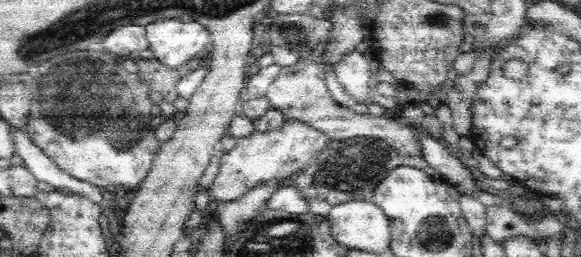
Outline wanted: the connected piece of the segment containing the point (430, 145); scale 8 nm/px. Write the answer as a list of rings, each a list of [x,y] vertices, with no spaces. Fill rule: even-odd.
[[[416,126],[412,127],[415,127],[416,135],[422,143],[422,154],[428,164],[448,181],[450,187],[456,188],[461,198],[473,198],[478,192],[485,192],[482,184],[477,182],[479,176],[475,171],[466,169],[461,158],[452,155],[439,140],[419,131]]]

